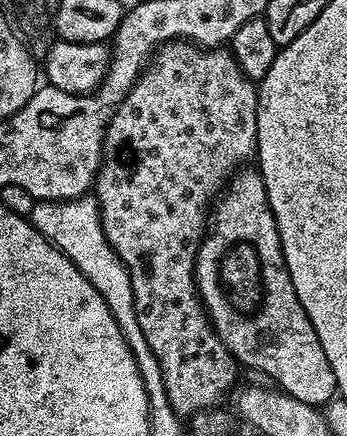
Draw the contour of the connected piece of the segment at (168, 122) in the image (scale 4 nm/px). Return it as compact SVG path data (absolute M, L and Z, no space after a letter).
M189 42L161 45L106 128L102 165L92 192L98 201L104 234L130 275L136 322L140 322L140 331L152 346L156 362L160 362L168 402L182 418L219 407L240 373L238 361L220 342L198 296L194 263L216 197L239 168L255 159L257 150L258 89L255 81L242 73L234 53L222 46L205 49Z

